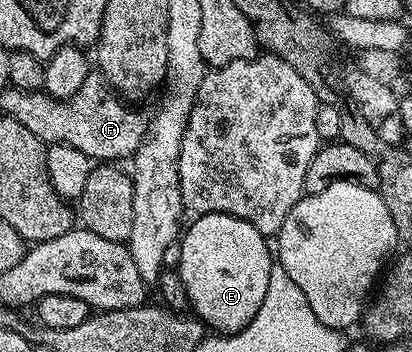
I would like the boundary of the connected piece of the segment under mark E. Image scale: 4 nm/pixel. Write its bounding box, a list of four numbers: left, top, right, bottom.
[177,213,276,333]

